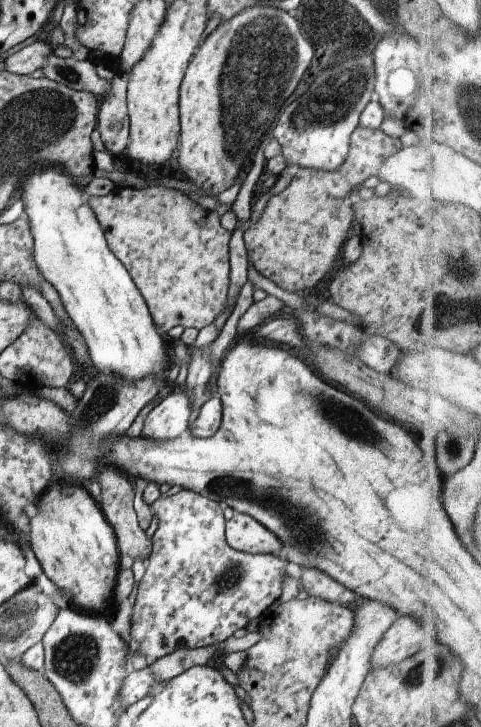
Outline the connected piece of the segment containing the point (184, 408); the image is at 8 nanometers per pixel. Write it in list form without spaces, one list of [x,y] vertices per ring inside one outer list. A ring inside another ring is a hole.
[[[167,388],[162,402],[144,420],[140,436],[154,440],[174,440],[188,429],[190,400],[184,389]]]

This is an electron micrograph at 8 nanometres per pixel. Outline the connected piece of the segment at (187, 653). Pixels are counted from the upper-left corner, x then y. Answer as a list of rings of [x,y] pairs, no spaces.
[[[212,644],[200,649],[182,648],[173,654],[157,659],[148,667],[148,670],[152,672],[156,682],[167,683],[194,666],[207,665],[218,652],[219,647],[221,644]]]

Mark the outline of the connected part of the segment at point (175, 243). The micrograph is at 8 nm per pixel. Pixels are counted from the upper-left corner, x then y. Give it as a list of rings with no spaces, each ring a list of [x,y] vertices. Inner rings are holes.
[[[116,186],[116,188],[106,194],[106,196],[90,196],[88,204],[101,225],[110,251],[122,262],[122,265],[133,279],[134,285],[138,288],[140,294],[142,294],[150,315],[152,316],[154,325],[160,335],[164,334],[164,332],[167,333],[171,328],[179,325],[184,328],[196,328],[196,330],[200,331],[202,328],[213,324],[214,320],[222,315],[222,312],[228,310],[230,286],[228,256],[231,232],[222,228],[221,218],[216,211],[208,211],[204,210],[204,208],[200,208],[200,206],[196,204],[196,201],[191,199],[191,196],[182,195],[182,192],[178,192],[178,190],[171,190],[159,186],[142,189]]]

